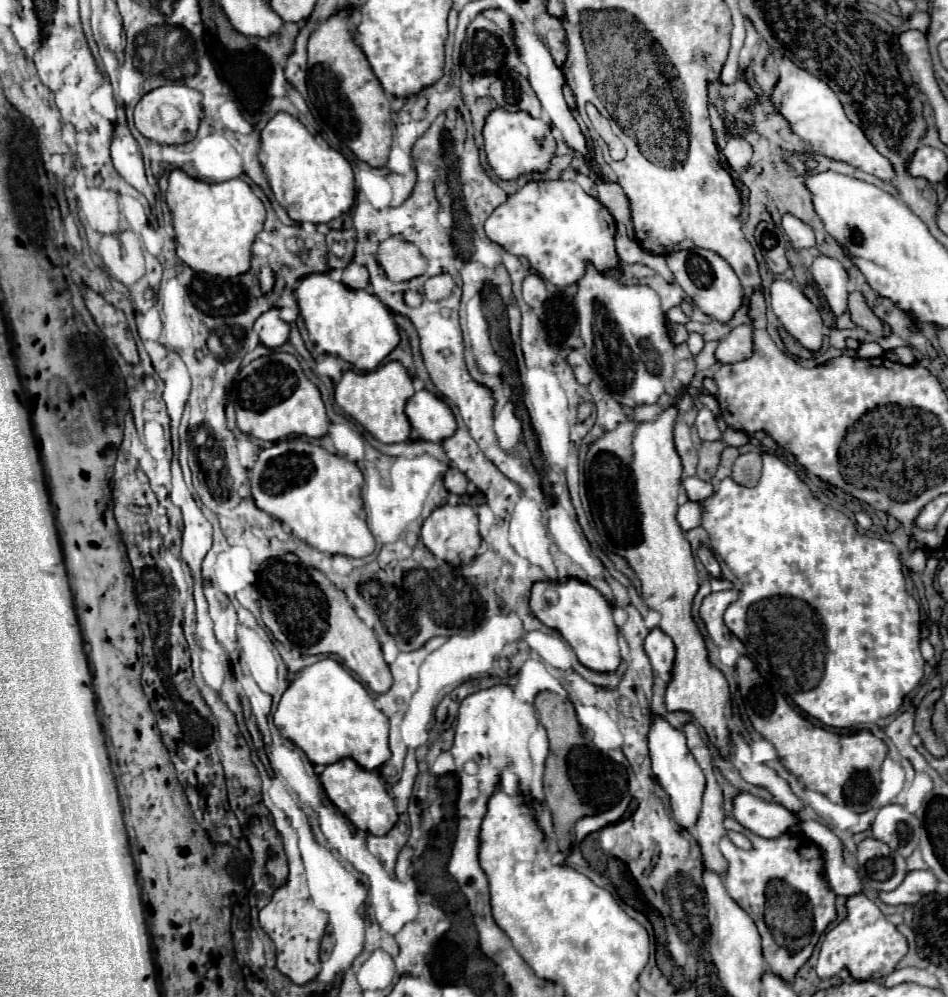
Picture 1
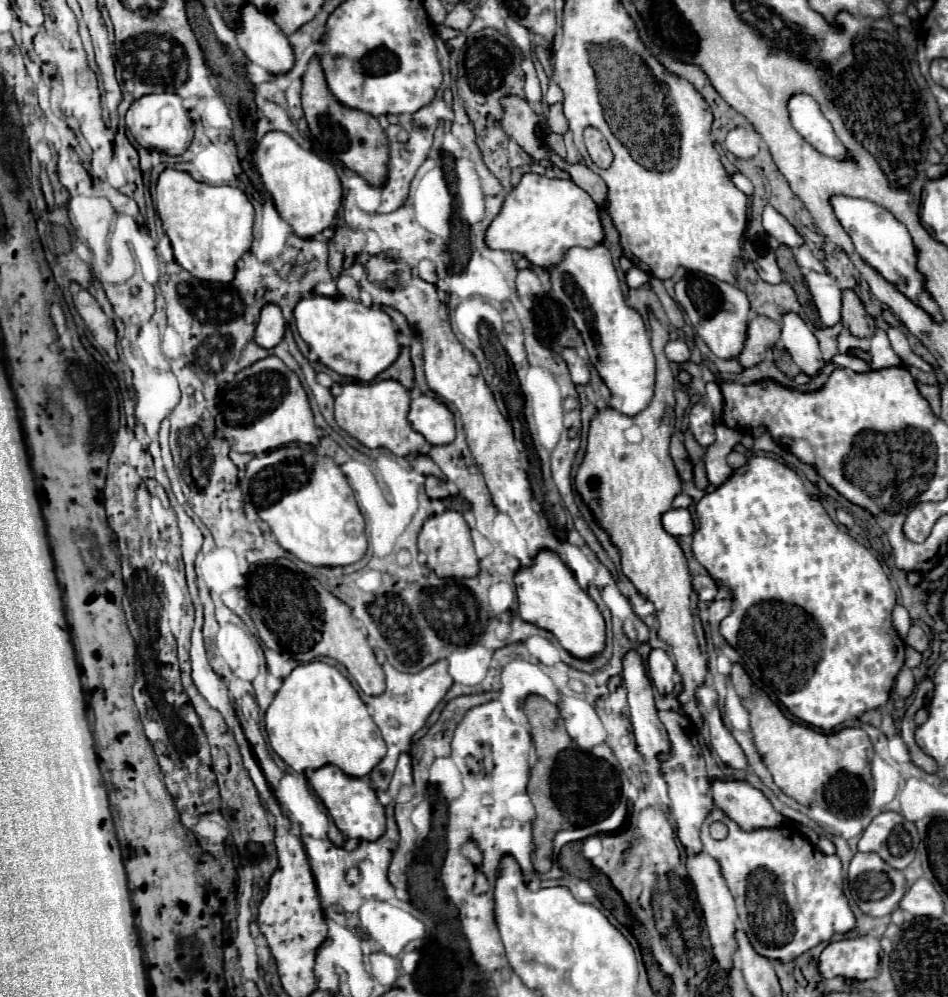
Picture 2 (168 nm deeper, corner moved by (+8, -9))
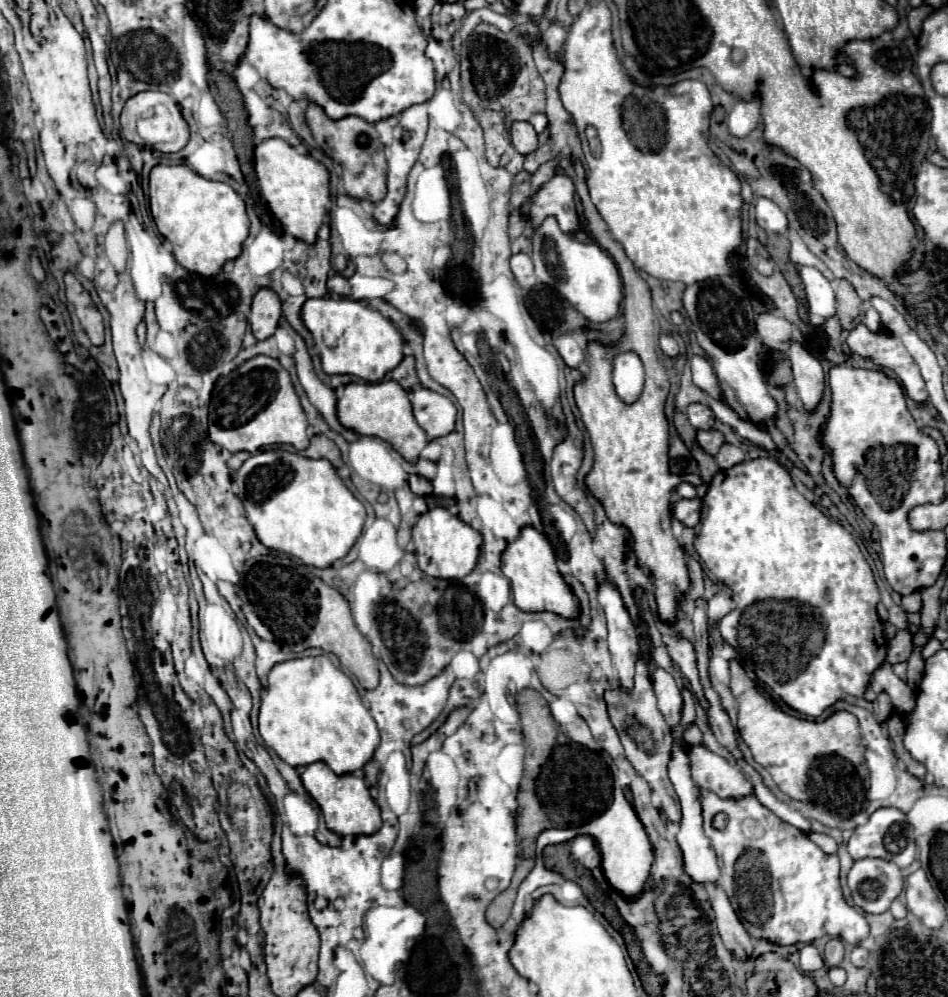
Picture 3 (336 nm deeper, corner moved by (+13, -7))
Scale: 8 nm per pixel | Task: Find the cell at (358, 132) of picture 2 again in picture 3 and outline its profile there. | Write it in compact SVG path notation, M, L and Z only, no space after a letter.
M309 101L307 103L307 125L311 129L313 139L319 143L319 147L337 163L343 167L343 185L347 195L355 199L369 199L369 201L379 201L385 197L385 153L383 153L383 143L379 141L379 135L375 131L375 125L361 119L361 117L343 117L343 119L329 119L325 111Z

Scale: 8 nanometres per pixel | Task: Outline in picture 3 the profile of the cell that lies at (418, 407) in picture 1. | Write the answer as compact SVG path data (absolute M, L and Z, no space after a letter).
M417 387L411 391L411 405L415 421L429 439L445 437L455 429L457 409L447 397L425 387Z

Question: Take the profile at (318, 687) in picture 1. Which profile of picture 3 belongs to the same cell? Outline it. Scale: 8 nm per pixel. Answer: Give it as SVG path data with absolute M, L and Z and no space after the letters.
M327 655L319 657L303 657L285 661L281 665L275 665L269 673L269 685L265 689L261 711L259 711L259 733L267 747L271 747L287 765L291 767L305 767L315 761L327 763L337 775L353 773L357 769L363 769L365 763L371 761L377 745L379 745L379 733L377 723L373 721L371 713L363 707L361 697L351 683L351 679L337 669Z

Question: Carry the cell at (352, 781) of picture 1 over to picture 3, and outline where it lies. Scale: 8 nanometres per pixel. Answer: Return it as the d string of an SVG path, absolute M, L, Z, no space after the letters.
M317 761L317 763L311 763L305 767L301 781L303 781L307 793L319 803L325 823L333 833L337 833L341 837L345 837L345 835L373 835L381 829L381 811L379 811L377 803L373 801L363 777L357 777L353 773L337 777L329 769L329 765L325 765L323 761Z

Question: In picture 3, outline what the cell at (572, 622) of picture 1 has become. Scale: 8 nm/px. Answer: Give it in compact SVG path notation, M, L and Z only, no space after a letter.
M523 527L519 537L507 545L501 559L501 571L511 581L513 587L513 601L525 613L549 611L563 619L577 619L579 617L579 601L573 589L567 585L563 575L557 569L555 553L545 539L545 535L533 527Z

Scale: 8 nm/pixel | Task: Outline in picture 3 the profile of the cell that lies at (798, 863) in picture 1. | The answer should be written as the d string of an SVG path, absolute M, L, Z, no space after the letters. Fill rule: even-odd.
M705 793L701 799L703 807L703 829L711 839L711 845L719 859L721 869L721 887L725 889L735 913L739 915L745 931L753 939L767 939L775 945L795 945L795 943L811 943L821 939L823 935L839 937L851 945L859 945L869 937L867 919L857 913L843 899L843 891L839 885L839 857L823 853L803 831L781 821L767 807L763 807L757 797L745 797L741 801L725 801L715 793ZM715 813L727 815L727 827L717 831L711 827L711 819Z

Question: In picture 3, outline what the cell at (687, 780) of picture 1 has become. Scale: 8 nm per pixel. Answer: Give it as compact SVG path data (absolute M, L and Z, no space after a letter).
M613 583L599 587L599 603L607 615L609 651L613 655L613 663L617 667L621 687L625 691L631 691L635 677L635 663L639 659L639 635Z

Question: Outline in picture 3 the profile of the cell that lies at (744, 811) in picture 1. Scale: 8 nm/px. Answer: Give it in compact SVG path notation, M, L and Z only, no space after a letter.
M697 745L691 747L691 773L693 781L703 789L719 795L721 799L743 799L753 795L753 783L749 777L729 765L723 757L711 753L709 749Z

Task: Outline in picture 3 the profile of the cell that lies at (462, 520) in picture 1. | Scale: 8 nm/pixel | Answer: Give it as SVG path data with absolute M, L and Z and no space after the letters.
M443 507L429 509L419 517L419 521L413 527L413 543L415 543L415 557L419 561L419 567L429 575L437 579L461 579L469 575L477 563L479 557L479 545L481 545L481 533L471 529L467 523L463 523L459 517L451 515Z

